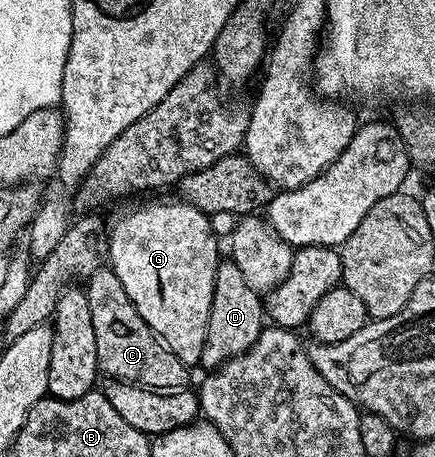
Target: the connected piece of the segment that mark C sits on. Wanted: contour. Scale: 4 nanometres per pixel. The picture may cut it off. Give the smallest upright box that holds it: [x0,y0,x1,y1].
[84,268,191,392]

